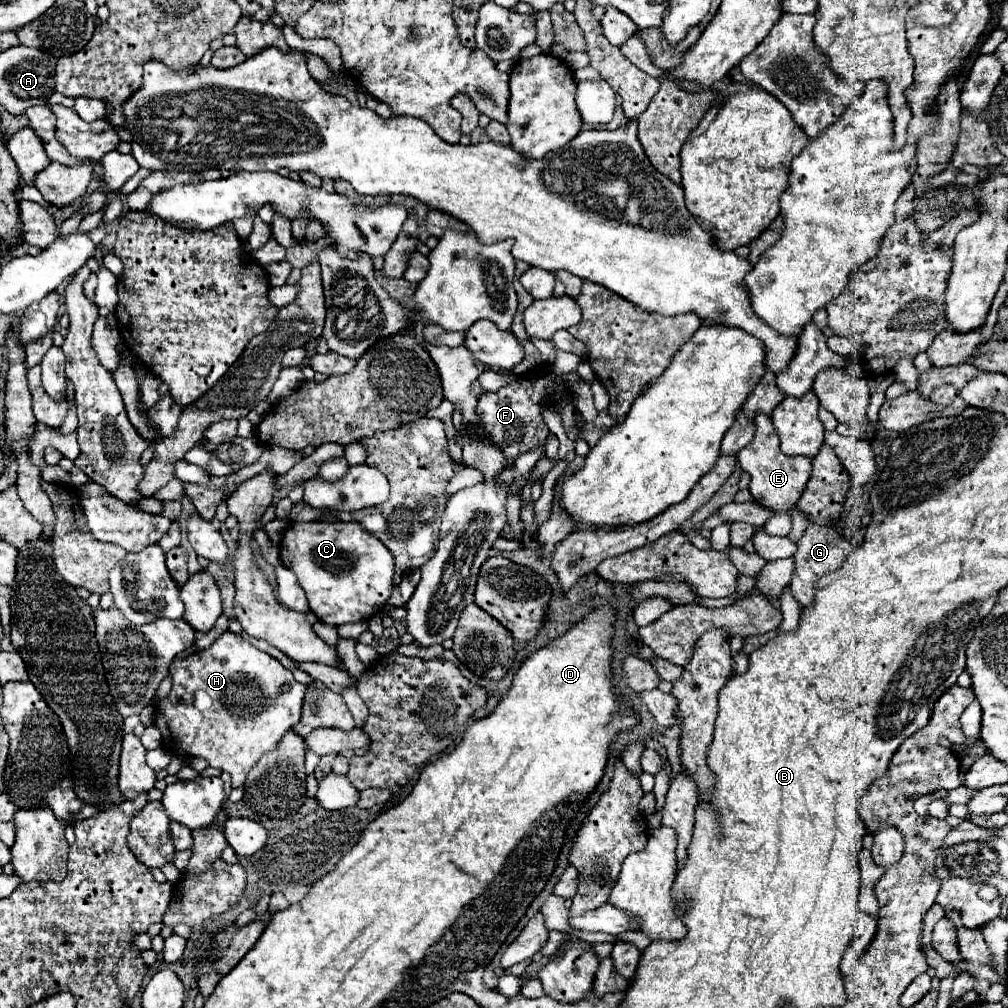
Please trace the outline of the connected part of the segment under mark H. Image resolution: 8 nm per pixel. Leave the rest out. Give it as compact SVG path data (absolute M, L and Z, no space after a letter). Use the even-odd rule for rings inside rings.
M226 631L208 649L190 653L184 659L176 659L170 665L172 691L156 705L154 725L162 733L162 745L174 755L202 757L220 771L232 775L232 787L242 787L248 771L256 765L264 751L270 751L278 741L300 721L302 701L306 687L294 679L294 675L282 667L280 661L268 653L252 647L238 633Z

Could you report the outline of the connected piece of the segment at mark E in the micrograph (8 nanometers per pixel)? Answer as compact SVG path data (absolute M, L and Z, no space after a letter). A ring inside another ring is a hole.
M756 413L754 417L754 425L756 425L756 435L754 439L742 449L742 453L736 453L738 463L742 465L742 469L746 473L750 473L752 481L750 481L750 491L754 495L754 499L760 505L766 505L774 511L774 515L766 521L764 529L768 535L778 535L778 537L786 537L790 533L790 517L788 517L788 509L796 505L798 497L802 495L806 481L810 479L810 469L812 469L812 459L808 457L790 457L784 455L780 451L780 441L776 435L776 427L772 423L772 419L764 413Z

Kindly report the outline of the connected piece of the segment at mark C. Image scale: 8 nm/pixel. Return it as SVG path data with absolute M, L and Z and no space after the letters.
M342 521L290 523L280 543L280 557L282 565L296 573L312 613L334 627L374 617L394 589L392 553L362 525Z

